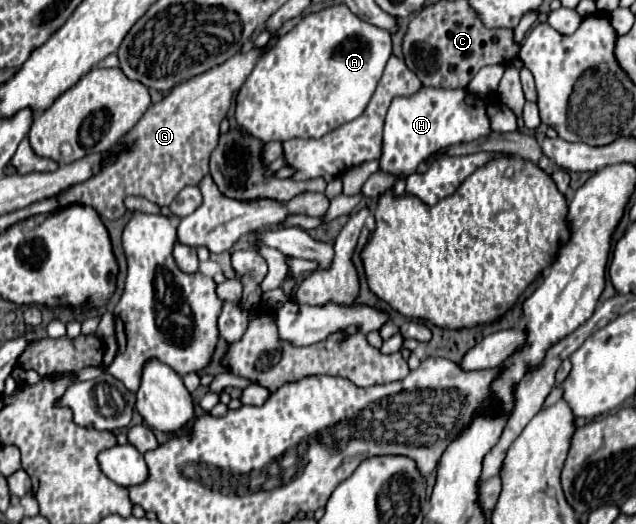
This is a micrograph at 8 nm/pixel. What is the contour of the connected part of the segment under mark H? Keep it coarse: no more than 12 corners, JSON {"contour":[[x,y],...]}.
{"contour":[[420,87],[392,99],[380,169],[394,193],[432,153],[490,135],[490,99]]}

